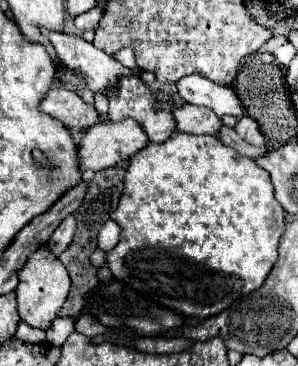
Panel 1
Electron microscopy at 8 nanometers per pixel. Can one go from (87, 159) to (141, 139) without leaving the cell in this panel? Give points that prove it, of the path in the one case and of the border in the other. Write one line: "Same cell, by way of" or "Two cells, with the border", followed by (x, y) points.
Same cell, by way of (108, 136)

